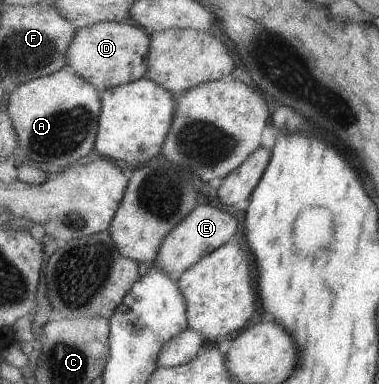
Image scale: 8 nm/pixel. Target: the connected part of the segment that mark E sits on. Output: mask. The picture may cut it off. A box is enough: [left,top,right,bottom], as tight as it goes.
[153,204,240,277]

